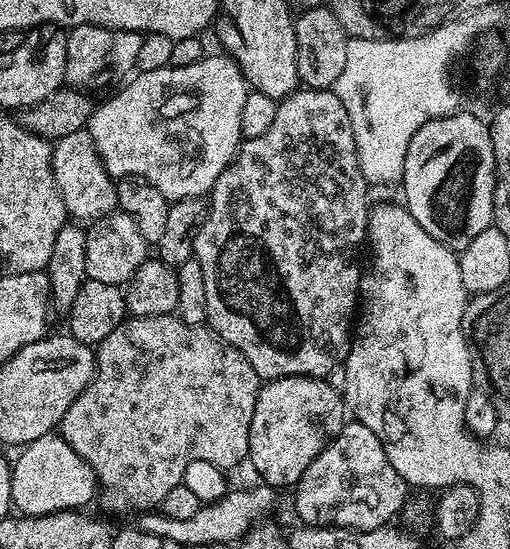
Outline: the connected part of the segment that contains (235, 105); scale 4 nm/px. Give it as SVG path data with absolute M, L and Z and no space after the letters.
M205 55L198 63L190 63L190 67L172 65L158 71L137 72L129 85L122 86L113 97L93 108L86 128L113 179L146 179L158 187L169 202L211 194L214 183L240 148L242 103L246 103L250 92L250 86L236 62L227 55L219 56Z

